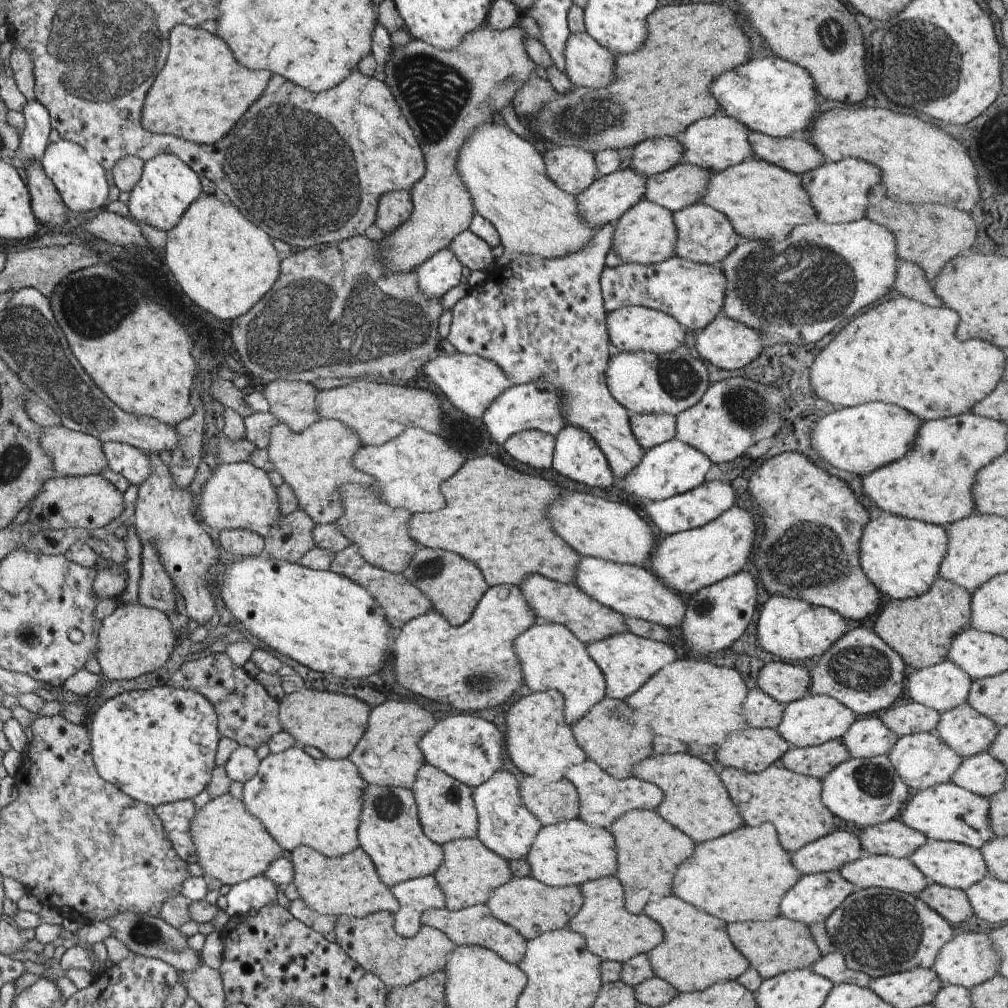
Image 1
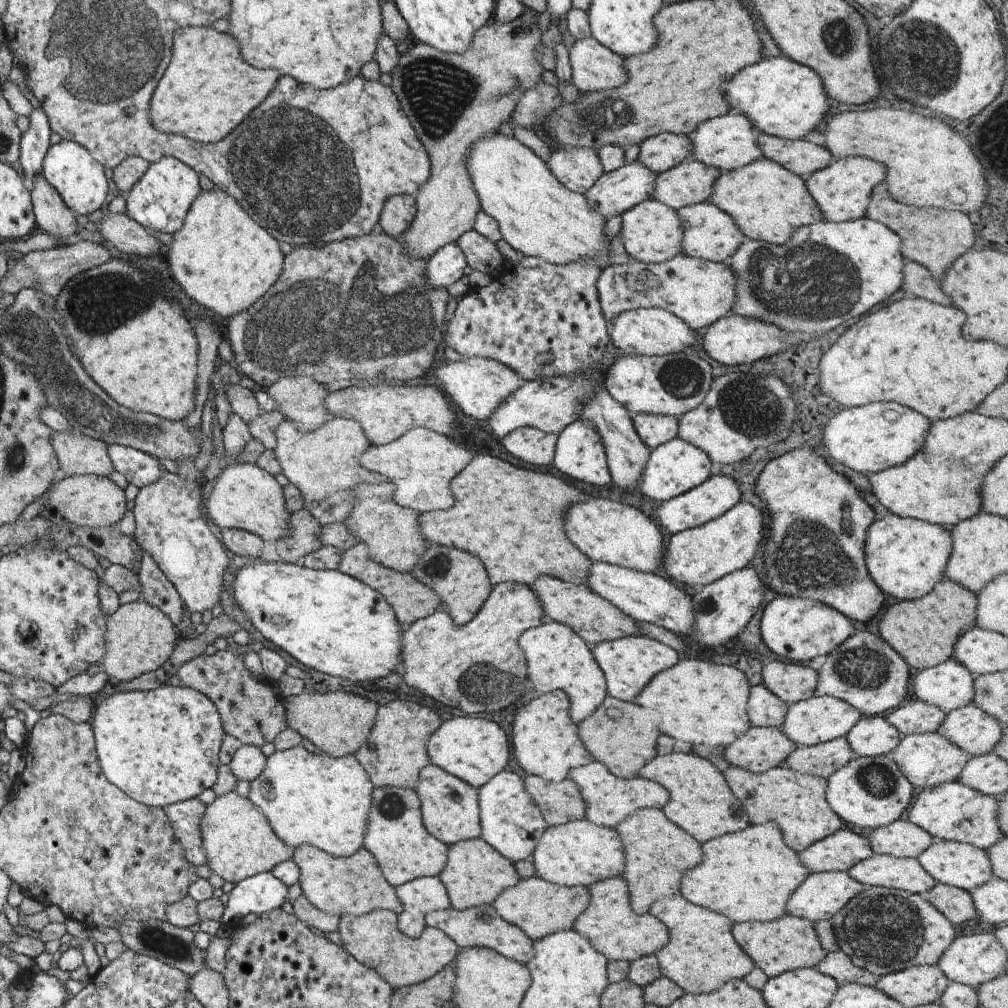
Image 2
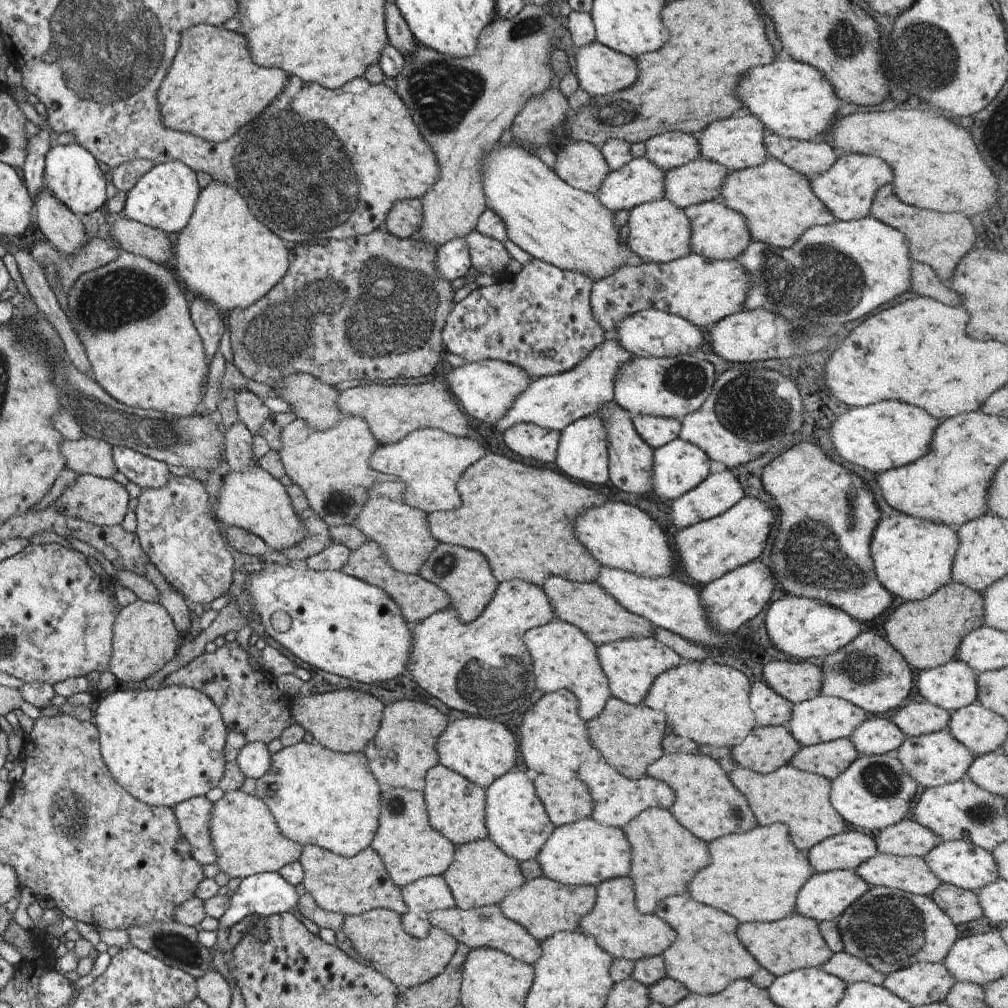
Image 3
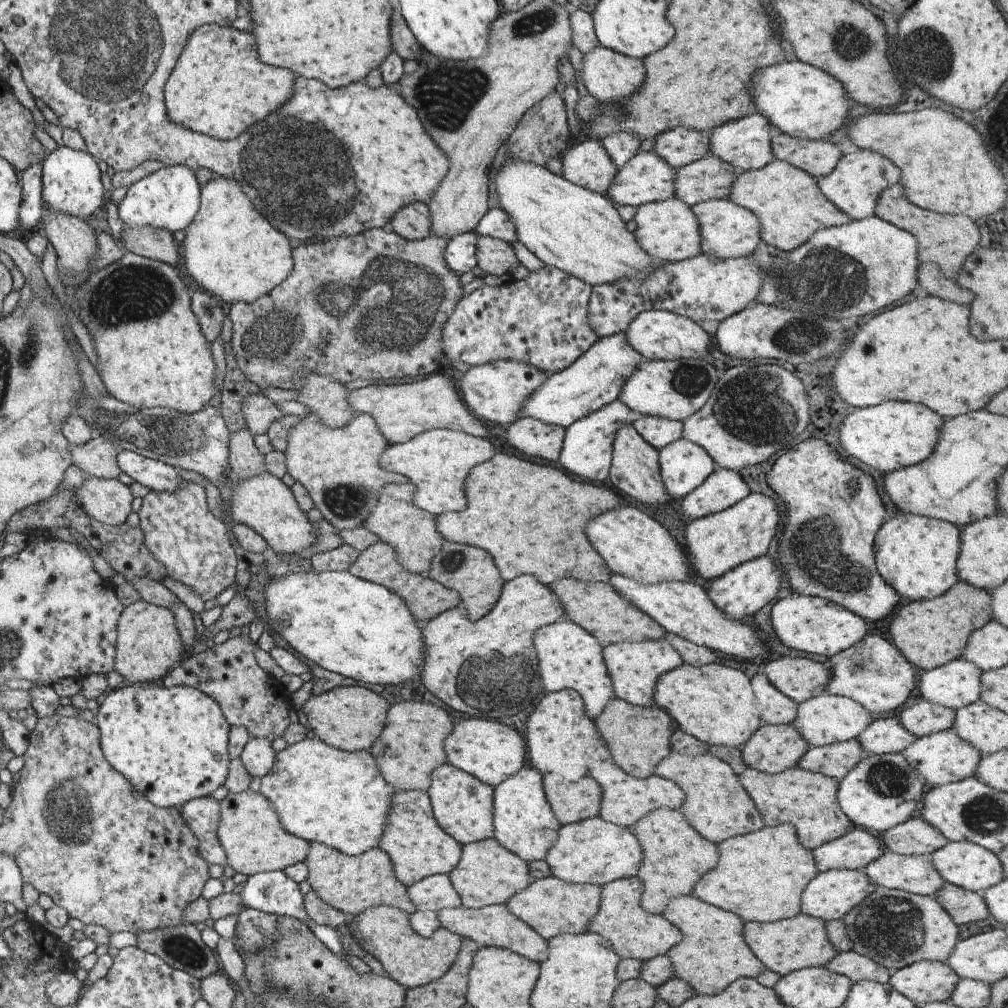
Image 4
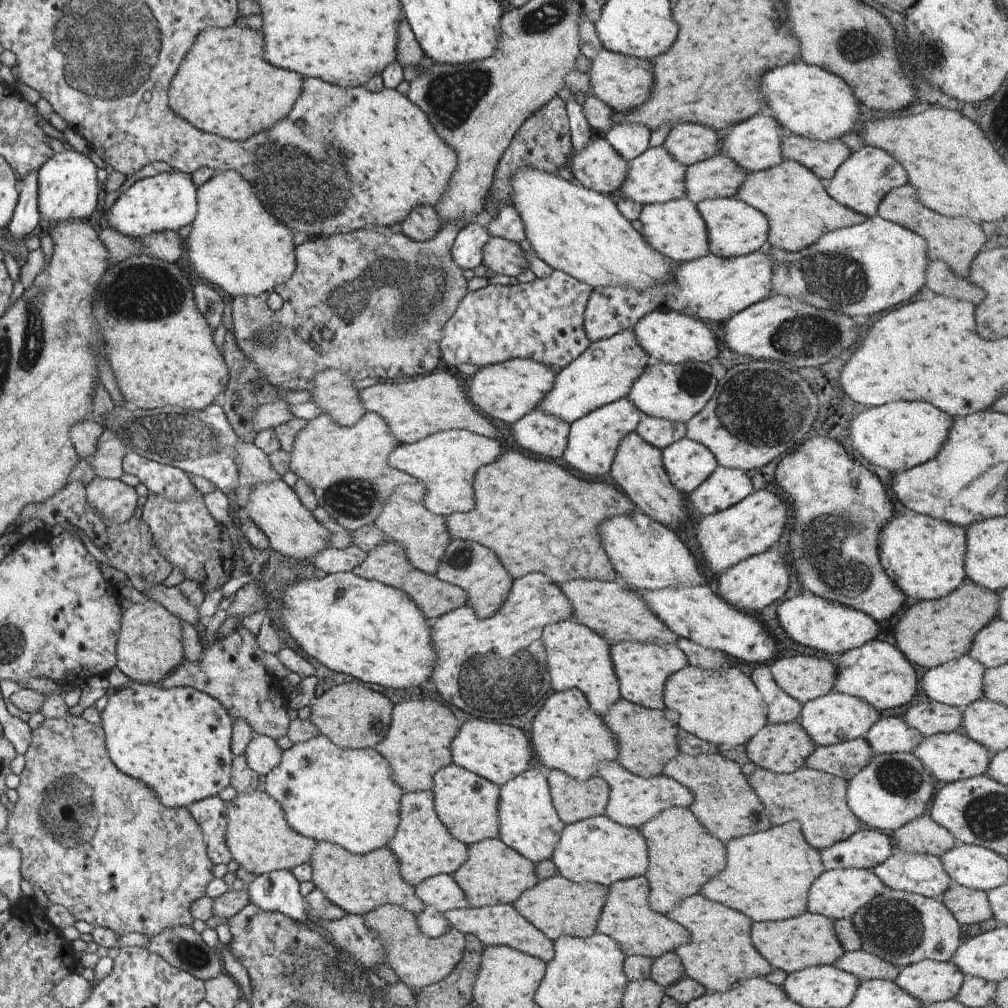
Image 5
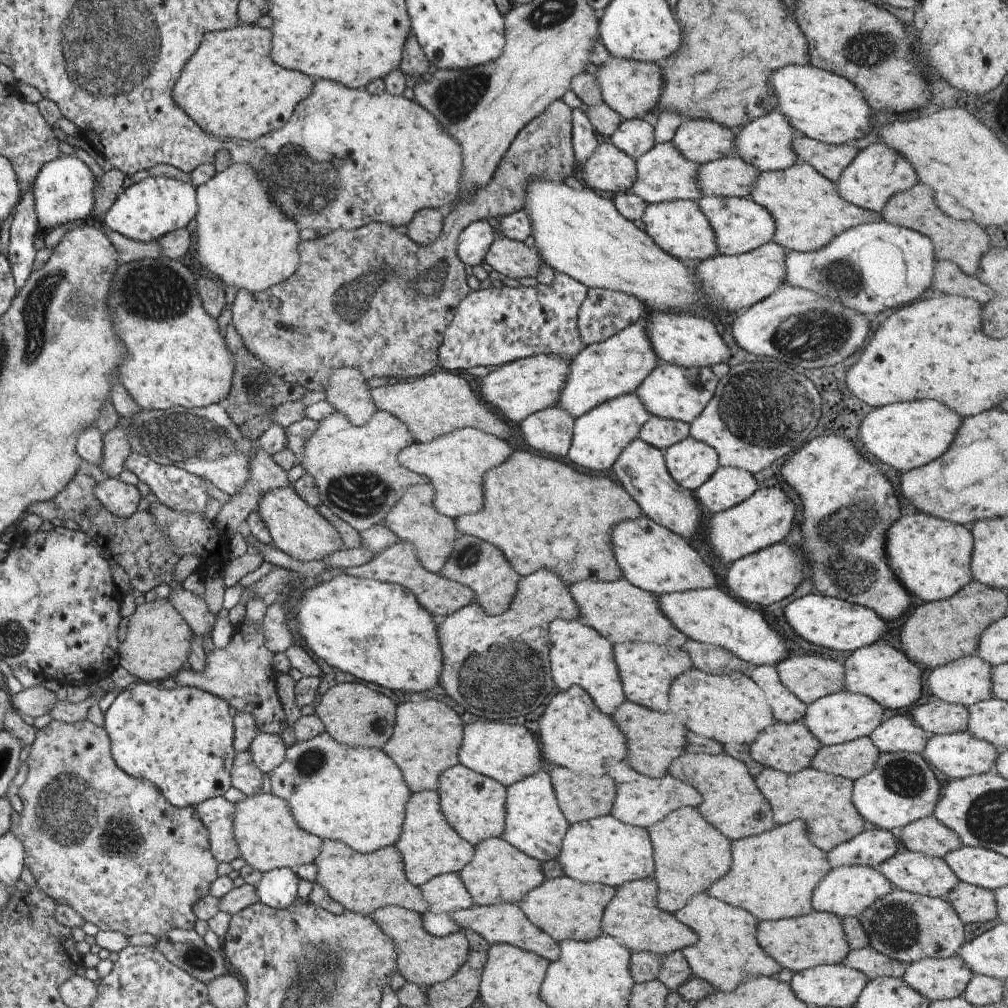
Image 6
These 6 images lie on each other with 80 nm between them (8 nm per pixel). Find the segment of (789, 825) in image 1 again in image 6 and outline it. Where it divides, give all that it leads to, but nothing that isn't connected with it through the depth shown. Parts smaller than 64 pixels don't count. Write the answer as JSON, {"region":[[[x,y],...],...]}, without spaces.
{"region":[[[811,766],[794,774],[765,767],[755,777],[758,790],[768,799],[773,812],[773,819],[776,825],[789,823],[794,819],[805,820],[810,840],[824,852],[830,852],[839,844],[848,842],[858,836],[865,828],[869,827],[865,818],[859,814],[852,802],[853,780],[844,777],[829,775],[828,773],[813,769]]]}

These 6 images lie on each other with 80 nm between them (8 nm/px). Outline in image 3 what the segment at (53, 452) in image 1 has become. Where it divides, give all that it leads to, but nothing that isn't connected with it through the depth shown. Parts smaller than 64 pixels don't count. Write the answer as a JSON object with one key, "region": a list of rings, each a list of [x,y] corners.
{"region":[[[82,437],[78,440],[63,440],[61,453],[65,456],[65,466],[79,475],[94,475],[112,479],[118,473],[116,461],[113,459],[113,445],[103,438]]]}

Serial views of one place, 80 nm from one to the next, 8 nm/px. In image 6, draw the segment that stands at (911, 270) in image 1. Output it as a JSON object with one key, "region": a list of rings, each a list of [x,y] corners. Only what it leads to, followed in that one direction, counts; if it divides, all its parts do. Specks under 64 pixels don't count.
{"region":[[[936,260],[931,288],[944,295],[972,298],[982,305],[996,296],[990,286],[982,284],[975,276],[964,274],[951,260]]]}

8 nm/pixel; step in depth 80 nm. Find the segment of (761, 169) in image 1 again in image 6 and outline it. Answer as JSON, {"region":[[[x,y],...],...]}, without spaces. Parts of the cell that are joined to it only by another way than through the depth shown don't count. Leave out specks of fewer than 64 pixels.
{"region":[[[800,160],[781,171],[761,171],[750,198],[770,211],[775,220],[772,241],[788,252],[811,253],[820,250],[849,228],[883,220],[881,213],[844,200],[834,181]]]}

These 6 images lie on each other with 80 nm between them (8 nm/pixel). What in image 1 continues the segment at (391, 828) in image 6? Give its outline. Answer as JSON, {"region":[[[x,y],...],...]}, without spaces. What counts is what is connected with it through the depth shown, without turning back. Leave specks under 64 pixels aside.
{"region":[[[301,746],[290,747],[279,753],[268,753],[253,779],[244,783],[242,801],[257,816],[270,836],[282,845],[287,855],[301,845],[311,846],[327,857],[339,857],[359,847],[359,822],[363,809],[363,791],[368,786],[358,767],[349,759],[316,759]]]}

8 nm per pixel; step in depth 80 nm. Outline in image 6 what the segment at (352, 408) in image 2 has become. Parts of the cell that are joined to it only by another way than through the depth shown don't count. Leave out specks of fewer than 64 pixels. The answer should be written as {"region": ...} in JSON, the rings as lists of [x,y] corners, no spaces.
{"region":[[[437,369],[434,373],[398,384],[388,384],[371,390],[378,410],[397,416],[413,432],[416,443],[429,443],[449,432],[465,428],[480,429],[498,438],[510,438],[510,426],[488,410],[488,404],[480,398],[475,380],[466,380],[460,374]]]}

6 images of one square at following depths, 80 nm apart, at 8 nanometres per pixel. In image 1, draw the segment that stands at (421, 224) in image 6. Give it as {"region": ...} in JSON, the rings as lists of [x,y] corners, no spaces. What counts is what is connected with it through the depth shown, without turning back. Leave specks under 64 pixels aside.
{"region":[[[410,191],[384,193],[379,198],[375,224],[384,233],[390,234],[411,217],[412,211],[414,201]]]}

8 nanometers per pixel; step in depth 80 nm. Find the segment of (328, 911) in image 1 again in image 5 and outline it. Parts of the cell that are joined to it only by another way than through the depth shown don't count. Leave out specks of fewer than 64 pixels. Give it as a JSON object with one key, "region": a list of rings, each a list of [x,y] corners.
{"region":[[[317,841],[309,860],[313,868],[311,881],[322,890],[332,904],[353,915],[363,916],[384,905],[396,905],[418,915],[424,903],[399,873],[399,862],[391,848],[386,846],[357,855],[340,845],[328,841]]]}

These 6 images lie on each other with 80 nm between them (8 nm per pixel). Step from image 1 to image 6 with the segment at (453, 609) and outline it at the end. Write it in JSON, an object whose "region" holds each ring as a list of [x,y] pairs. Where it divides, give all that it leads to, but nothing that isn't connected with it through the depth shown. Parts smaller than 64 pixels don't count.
{"region":[[[460,535],[454,550],[446,561],[440,575],[469,586],[475,592],[475,602],[491,615],[499,615],[508,610],[518,590],[522,576],[512,568],[501,548],[477,536]]]}

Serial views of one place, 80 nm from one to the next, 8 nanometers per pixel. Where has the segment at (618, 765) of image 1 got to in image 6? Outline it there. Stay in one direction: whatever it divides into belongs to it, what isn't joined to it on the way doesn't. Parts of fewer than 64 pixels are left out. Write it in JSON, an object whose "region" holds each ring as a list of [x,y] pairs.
{"region":[[[624,701],[622,706],[612,715],[628,740],[626,763],[635,771],[653,779],[661,779],[669,772],[670,765],[682,754],[686,753],[688,727],[680,715],[672,712],[660,712],[648,707]]]}

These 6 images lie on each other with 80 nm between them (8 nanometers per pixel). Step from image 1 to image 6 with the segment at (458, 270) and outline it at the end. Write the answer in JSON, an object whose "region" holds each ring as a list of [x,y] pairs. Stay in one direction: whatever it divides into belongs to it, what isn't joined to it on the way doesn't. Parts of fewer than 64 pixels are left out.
{"region":[[[487,219],[474,221],[460,233],[457,255],[464,264],[470,266],[481,264],[495,239],[496,236]]]}

